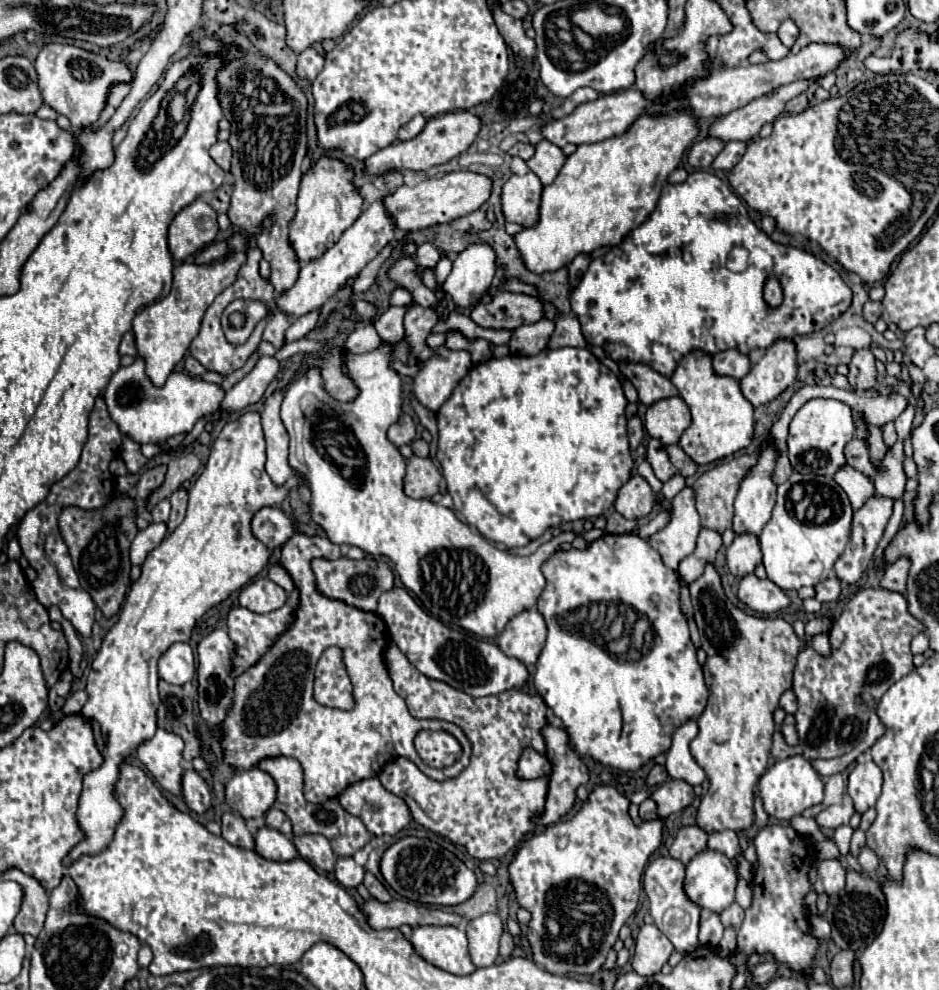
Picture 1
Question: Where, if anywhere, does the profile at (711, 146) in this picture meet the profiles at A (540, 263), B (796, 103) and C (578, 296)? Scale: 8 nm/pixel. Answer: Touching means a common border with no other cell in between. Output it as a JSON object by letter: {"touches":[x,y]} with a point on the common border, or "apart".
{"A":{"touches":[687,150]},"B":"apart","C":{"touches":[703,170]}}

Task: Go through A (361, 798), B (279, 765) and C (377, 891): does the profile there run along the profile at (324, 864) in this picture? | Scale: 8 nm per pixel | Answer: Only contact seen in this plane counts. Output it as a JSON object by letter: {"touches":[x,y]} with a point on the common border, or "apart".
{"A":"apart","B":{"touches":[323,836]},"C":"apart"}

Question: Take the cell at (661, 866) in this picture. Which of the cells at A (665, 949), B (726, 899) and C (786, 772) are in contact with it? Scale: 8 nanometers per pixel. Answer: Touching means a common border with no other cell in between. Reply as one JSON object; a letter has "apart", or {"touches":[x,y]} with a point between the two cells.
{"A":{"touches":[664,935]},"B":{"touches":[685,893]},"C":"apart"}

